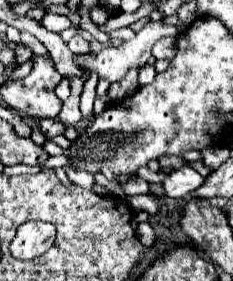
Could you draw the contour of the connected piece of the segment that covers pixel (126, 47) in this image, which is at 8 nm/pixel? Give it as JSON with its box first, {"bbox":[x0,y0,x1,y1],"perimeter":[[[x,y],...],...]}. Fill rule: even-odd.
{"bbox":[74,22,178,84],"perimeter":[[[148,22],[140,32],[136,32],[136,36],[132,40],[128,40],[128,42],[124,42],[120,46],[108,46],[108,48],[100,50],[98,54],[74,56],[74,64],[78,68],[82,68],[86,74],[96,72],[100,80],[108,80],[110,84],[114,84],[114,82],[120,82],[130,68],[142,68],[142,66],[146,66],[146,62],[152,56],[152,46],[154,46],[154,42],[158,38],[162,38],[162,36],[176,36],[176,34],[178,34],[176,26],[166,26],[162,22]]]}

